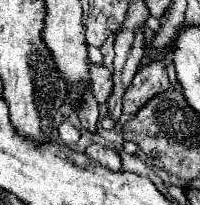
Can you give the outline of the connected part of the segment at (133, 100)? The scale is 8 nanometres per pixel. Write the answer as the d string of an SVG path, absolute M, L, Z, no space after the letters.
M158 60L158 64L150 64L150 68L140 68L128 86L124 98L122 98L122 112L124 114L136 114L142 104L146 104L152 96L162 94L168 90L170 80L166 74L166 64Z

